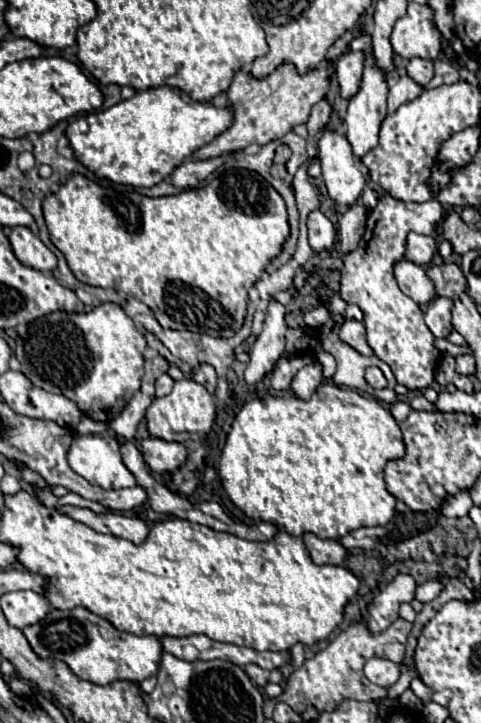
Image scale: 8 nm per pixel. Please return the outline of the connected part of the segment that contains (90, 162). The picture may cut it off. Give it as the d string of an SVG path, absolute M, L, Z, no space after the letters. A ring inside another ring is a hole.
M154 87L146 91L138 91L132 99L126 99L110 109L100 109L88 113L76 121L72 121L66 129L70 139L70 147L74 149L76 159L90 169L96 177L110 179L114 183L124 183L132 187L154 187L162 183L170 173L182 165L192 153L196 153L202 145L210 143L214 137L224 133L234 123L234 107L216 107L212 103L200 103L188 97L184 91L176 87Z

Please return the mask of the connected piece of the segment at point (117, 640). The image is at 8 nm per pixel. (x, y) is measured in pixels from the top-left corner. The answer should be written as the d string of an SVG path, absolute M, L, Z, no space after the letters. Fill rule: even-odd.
M50 607L48 615L36 623L22 629L30 647L42 659L64 661L78 677L92 681L96 685L106 685L116 679L126 679L140 683L146 677L156 675L158 661L162 655L162 645L156 637L138 637L132 633L118 631L106 619L90 613L84 607L70 611L60 611Z

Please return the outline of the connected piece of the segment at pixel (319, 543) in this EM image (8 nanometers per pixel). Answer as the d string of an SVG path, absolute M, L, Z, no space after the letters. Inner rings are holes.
M306 533L302 541L306 543L310 557L316 565L342 565L348 559L348 551L338 541L318 539L312 533Z

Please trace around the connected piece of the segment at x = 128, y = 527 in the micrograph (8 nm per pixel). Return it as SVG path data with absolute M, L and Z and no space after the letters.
M62 507L62 511L66 515L70 515L72 519L86 523L88 527L92 527L98 533L114 535L114 537L126 539L134 545L144 543L150 533L148 525L140 517L130 517L130 515L122 515L122 513L96 515L90 509L82 509L82 507Z

